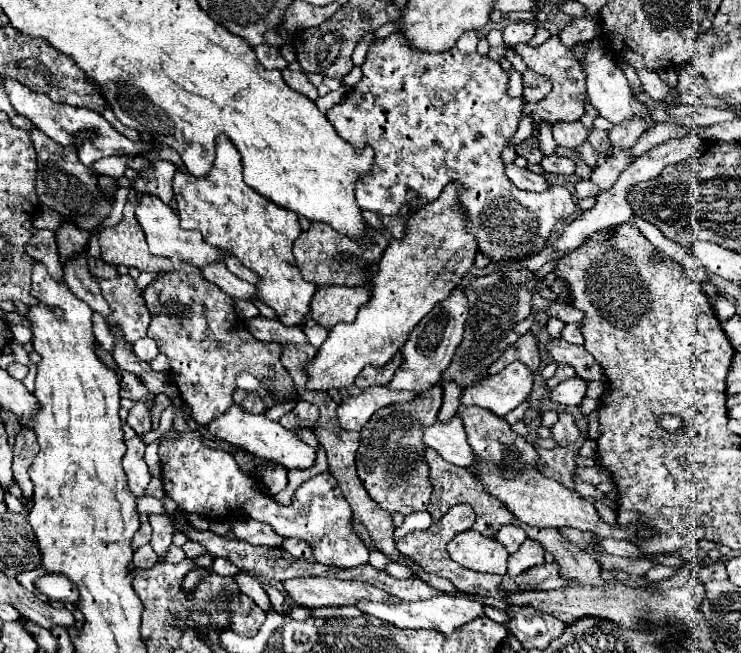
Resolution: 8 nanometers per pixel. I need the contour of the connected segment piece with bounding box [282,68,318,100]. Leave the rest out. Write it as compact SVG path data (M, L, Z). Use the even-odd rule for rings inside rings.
M286 68L286 70L282 70L282 76L284 76L286 84L288 84L290 88L294 88L296 92L304 94L304 96L310 98L310 100L316 100L316 98L318 98L318 90L316 90L316 86L310 84L310 80L306 78L306 74L304 74L302 70L292 72L292 70Z

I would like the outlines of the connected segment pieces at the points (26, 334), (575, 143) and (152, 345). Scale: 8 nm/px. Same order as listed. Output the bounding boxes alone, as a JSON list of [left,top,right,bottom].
[[10,324,32,344],[554,122,590,148],[134,336,158,362]]

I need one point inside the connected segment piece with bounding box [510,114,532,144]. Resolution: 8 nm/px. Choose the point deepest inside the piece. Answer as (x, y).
(525, 130)

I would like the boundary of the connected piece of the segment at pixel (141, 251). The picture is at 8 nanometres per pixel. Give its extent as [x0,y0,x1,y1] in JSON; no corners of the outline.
[98,188,172,272]

